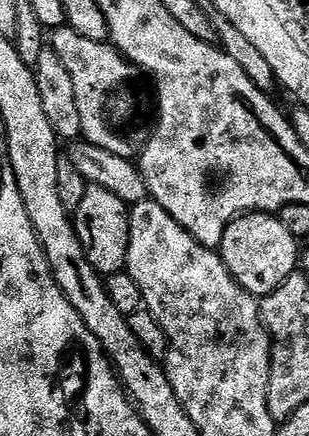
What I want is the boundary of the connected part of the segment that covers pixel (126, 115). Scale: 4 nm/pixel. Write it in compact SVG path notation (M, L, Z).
M68 27L52 30L51 47L71 74L71 83L75 83L81 137L95 147L103 147L103 151L111 151L111 155L136 158L151 132L151 93L145 90L146 74L112 44L83 39L79 31Z

